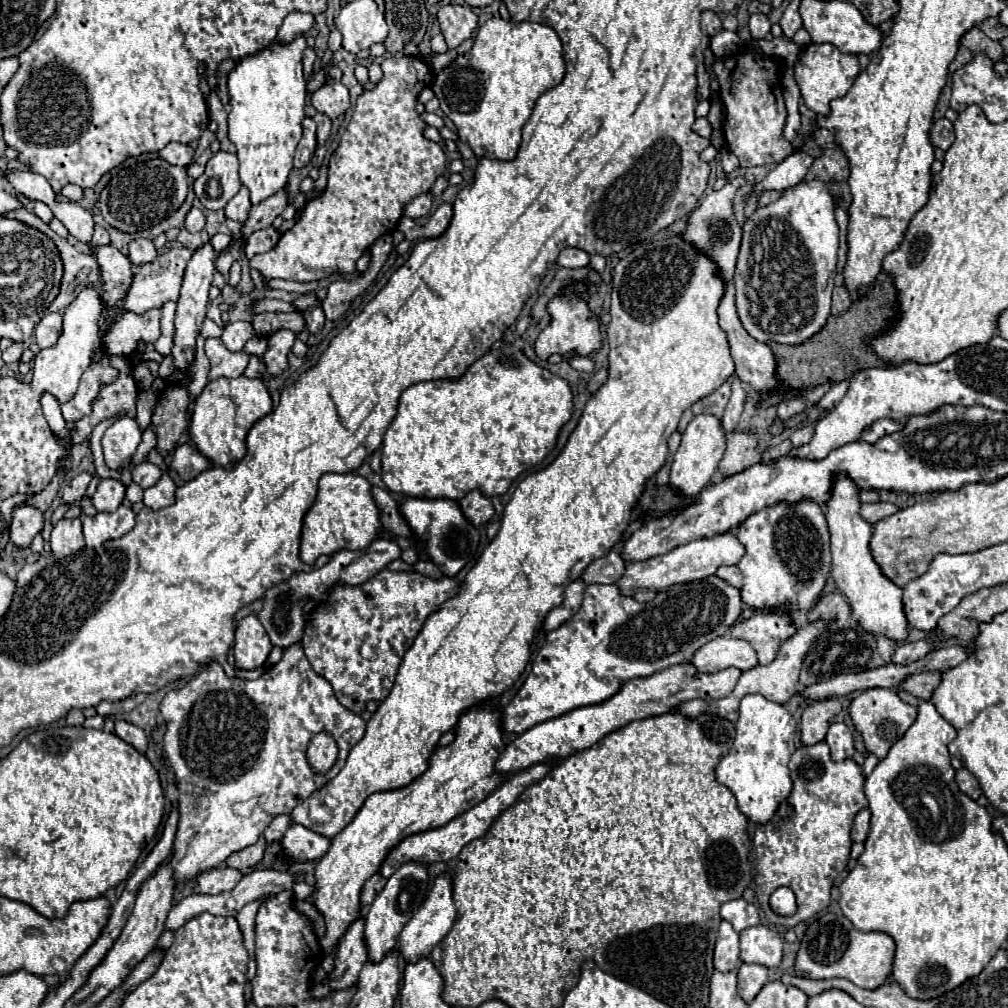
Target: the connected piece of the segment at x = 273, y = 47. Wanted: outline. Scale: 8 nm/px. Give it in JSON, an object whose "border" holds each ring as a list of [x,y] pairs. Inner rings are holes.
{"border":[[[297,35],[291,43],[271,43],[267,47],[263,47],[261,51],[257,51],[255,55],[247,55],[247,57],[241,57],[235,61],[235,67],[231,69],[231,73],[227,75],[227,91],[229,91],[229,139],[231,143],[237,147],[237,157],[239,157],[239,165],[241,165],[241,183],[251,191],[251,203],[257,205],[261,203],[263,199],[275,195],[277,191],[281,191],[287,183],[287,177],[289,177],[289,171],[293,169],[293,153],[295,153],[295,147],[297,147],[297,141],[301,139],[301,121],[305,119],[305,79],[303,79],[303,51],[307,49],[307,42],[305,35]]]}

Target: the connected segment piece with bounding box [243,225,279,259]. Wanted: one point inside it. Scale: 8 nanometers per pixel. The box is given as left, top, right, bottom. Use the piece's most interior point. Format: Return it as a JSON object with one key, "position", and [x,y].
{"position":[264,239]}

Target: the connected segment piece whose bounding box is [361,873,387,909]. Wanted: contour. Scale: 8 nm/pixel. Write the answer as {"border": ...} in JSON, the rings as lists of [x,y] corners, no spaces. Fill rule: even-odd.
{"border":[[[379,873],[371,875],[371,877],[365,881],[365,885],[363,885],[363,889],[361,889],[361,907],[363,907],[363,909],[367,909],[367,907],[371,905],[371,901],[373,901],[375,895],[383,889],[385,883],[387,883],[387,879],[385,879],[383,875],[379,875]]]}

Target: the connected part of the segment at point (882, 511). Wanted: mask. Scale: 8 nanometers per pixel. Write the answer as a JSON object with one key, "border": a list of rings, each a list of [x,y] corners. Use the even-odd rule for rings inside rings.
{"border":[[[861,503],[861,509],[859,509],[859,515],[871,525],[875,525],[877,521],[893,513],[897,513],[897,507],[893,503]]]}

